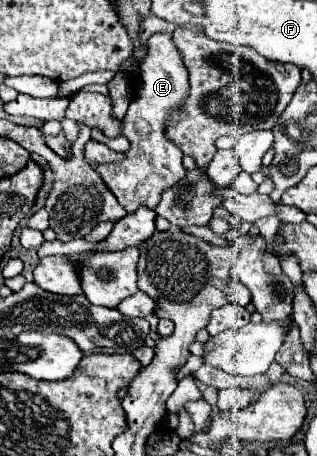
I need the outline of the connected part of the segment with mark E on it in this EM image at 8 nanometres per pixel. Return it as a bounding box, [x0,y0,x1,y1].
[92,34,190,212]

